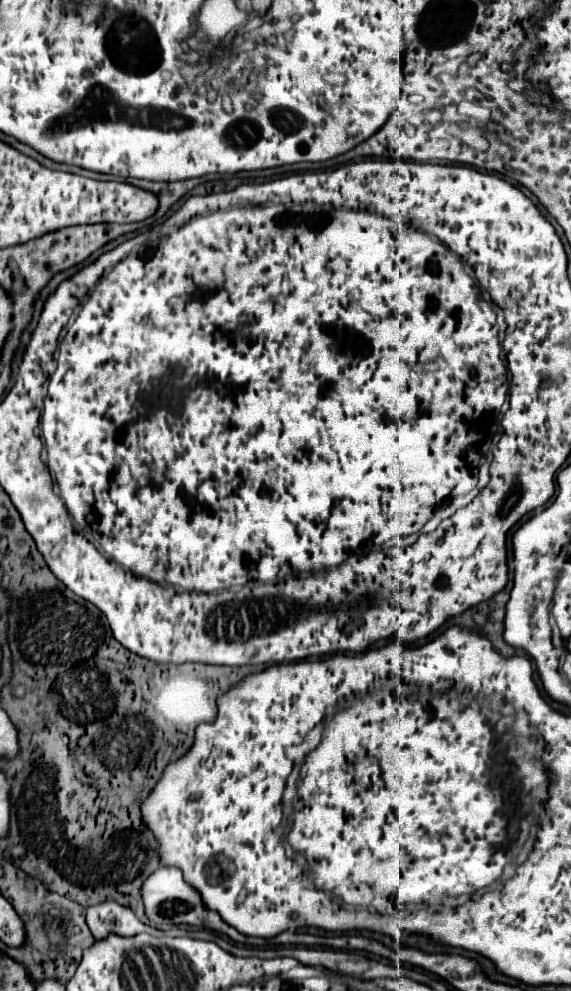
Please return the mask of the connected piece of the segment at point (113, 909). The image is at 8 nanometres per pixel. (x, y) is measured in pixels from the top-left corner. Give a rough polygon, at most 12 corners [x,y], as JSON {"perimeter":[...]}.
{"perimeter":[[117,902],[87,908],[95,940],[109,934],[165,934],[141,924],[131,908]]}

